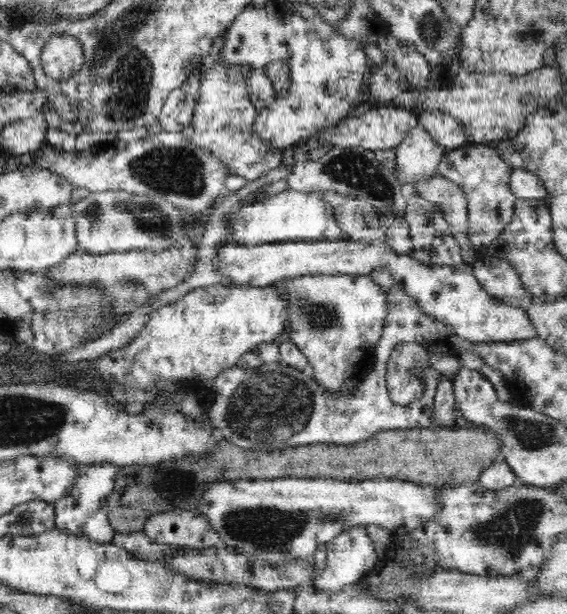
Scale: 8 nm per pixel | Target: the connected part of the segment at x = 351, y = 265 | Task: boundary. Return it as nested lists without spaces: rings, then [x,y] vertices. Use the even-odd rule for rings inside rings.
[[[225,240],[218,247],[214,264],[222,276],[238,286],[262,288],[284,279],[304,275],[366,275],[386,269],[392,282],[399,285],[426,315],[447,325],[458,337],[469,342],[515,342],[537,336],[527,310],[512,307],[484,291],[473,273],[473,264],[464,261],[454,267],[431,267],[410,254],[398,254],[384,241],[367,244],[352,240],[320,240],[319,242],[282,242],[254,247]]]

